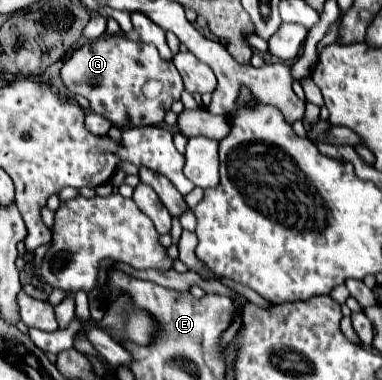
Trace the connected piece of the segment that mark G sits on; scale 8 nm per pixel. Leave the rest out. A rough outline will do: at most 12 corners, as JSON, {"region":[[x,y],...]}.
{"region":[[123,36],[87,42],[61,78],[115,126],[159,124],[173,62]]}

